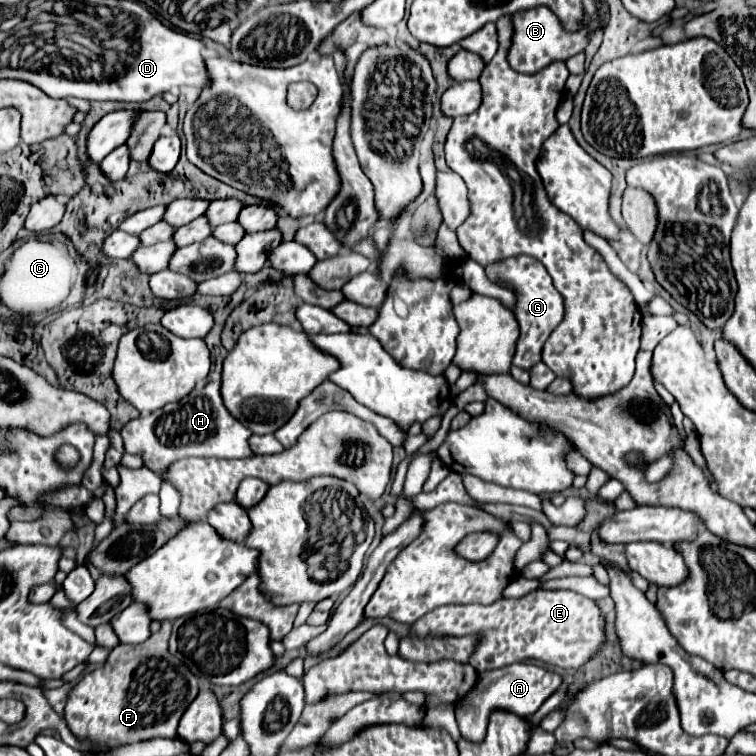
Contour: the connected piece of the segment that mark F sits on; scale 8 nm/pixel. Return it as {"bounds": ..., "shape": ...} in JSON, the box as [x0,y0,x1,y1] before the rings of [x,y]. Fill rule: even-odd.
{"bounds":[65,621,197,747],"shape":[[[161,621],[161,629],[141,645],[117,645],[103,667],[87,671],[69,691],[65,721],[79,739],[93,739],[107,747],[127,745],[155,737],[175,737],[181,713],[197,697],[197,677],[185,663],[171,657],[167,641],[171,623]]]}

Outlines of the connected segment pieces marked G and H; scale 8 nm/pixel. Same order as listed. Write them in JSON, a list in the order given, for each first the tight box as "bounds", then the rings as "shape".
[{"bounds":[485,255,563,371],"shape":[[[519,255],[519,257],[509,257],[505,261],[497,261],[493,265],[485,267],[485,273],[491,283],[495,285],[511,285],[515,293],[515,319],[521,327],[521,335],[517,341],[517,353],[513,357],[513,365],[529,371],[533,365],[541,361],[541,349],[551,335],[551,331],[557,327],[557,323],[563,317],[563,299],[555,291],[551,277],[547,269],[533,257]]]},{"bounds":[121,381,253,473],"shape":[[[211,381],[203,389],[193,389],[193,393],[181,401],[129,421],[125,429],[121,429],[121,437],[125,451],[141,453],[145,467],[155,473],[183,457],[211,457],[211,453],[219,453],[223,459],[243,459],[253,455],[247,443],[251,431],[235,421],[225,409],[219,393],[219,381]]]}]

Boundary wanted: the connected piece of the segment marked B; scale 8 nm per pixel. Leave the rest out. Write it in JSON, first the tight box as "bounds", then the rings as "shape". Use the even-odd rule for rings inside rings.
{"bounds":[507,7,589,75],"shape":[[[547,7],[519,11],[517,15],[511,17],[511,23],[513,23],[513,41],[507,53],[507,61],[517,73],[527,73],[527,75],[539,73],[543,67],[551,65],[553,61],[567,61],[569,57],[581,53],[589,43],[585,37],[585,27],[577,33],[563,31],[561,23]]]}

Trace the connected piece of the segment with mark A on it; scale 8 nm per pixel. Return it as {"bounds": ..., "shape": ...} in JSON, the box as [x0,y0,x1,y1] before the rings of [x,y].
{"bounds":[455,663,563,743],"shape":[[[511,663],[507,667],[481,673],[475,689],[467,695],[465,705],[455,711],[461,737],[473,743],[483,741],[487,731],[487,715],[493,709],[507,709],[517,715],[535,713],[541,707],[541,703],[549,699],[561,685],[563,685],[563,679],[555,671],[549,671],[531,663]]]}

